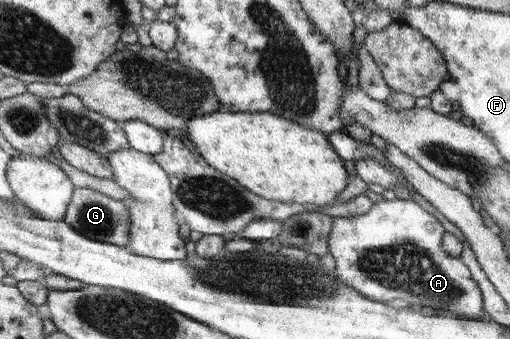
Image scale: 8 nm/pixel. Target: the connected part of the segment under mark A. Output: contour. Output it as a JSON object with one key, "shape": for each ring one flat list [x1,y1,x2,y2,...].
{"shape":[[383,199,361,216,335,218,329,237,334,274,359,295,377,302,401,299,410,305,430,306,437,313,452,312,467,320,485,319,481,288,468,265,442,247,445,233,443,224,417,202]]}

